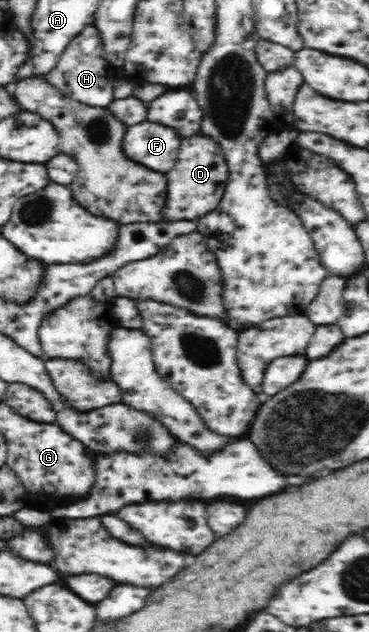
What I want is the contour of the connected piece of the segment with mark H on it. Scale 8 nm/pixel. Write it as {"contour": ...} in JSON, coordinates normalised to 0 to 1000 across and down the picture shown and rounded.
{"contour":[[[255,38],[230,41],[225,49],[190,65],[179,79],[163,85],[157,101],[141,114],[119,119],[103,117],[98,122],[130,128],[136,134],[160,139],[163,146],[179,152],[238,168],[282,171],[309,158],[304,127],[314,127],[314,120],[304,120],[304,101],[293,101],[271,49]]]}

